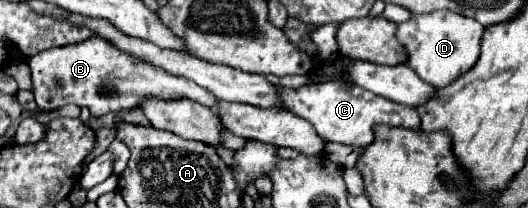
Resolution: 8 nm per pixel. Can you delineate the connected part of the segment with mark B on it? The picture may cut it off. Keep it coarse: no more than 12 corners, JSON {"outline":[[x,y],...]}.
{"outline":[[94,36],[28,60],[40,110],[146,98],[216,108],[196,82]]}

